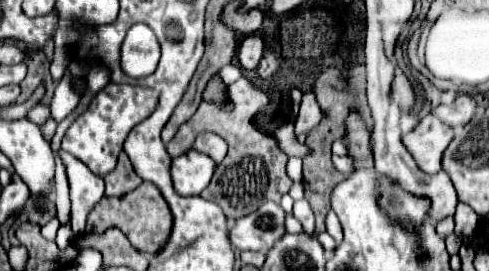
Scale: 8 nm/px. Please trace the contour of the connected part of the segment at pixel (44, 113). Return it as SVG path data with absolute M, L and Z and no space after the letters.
M38 103L38 105L34 105L34 107L26 113L26 117L28 117L28 121L36 123L38 127L42 127L42 125L52 117L52 115L50 115L50 105Z

